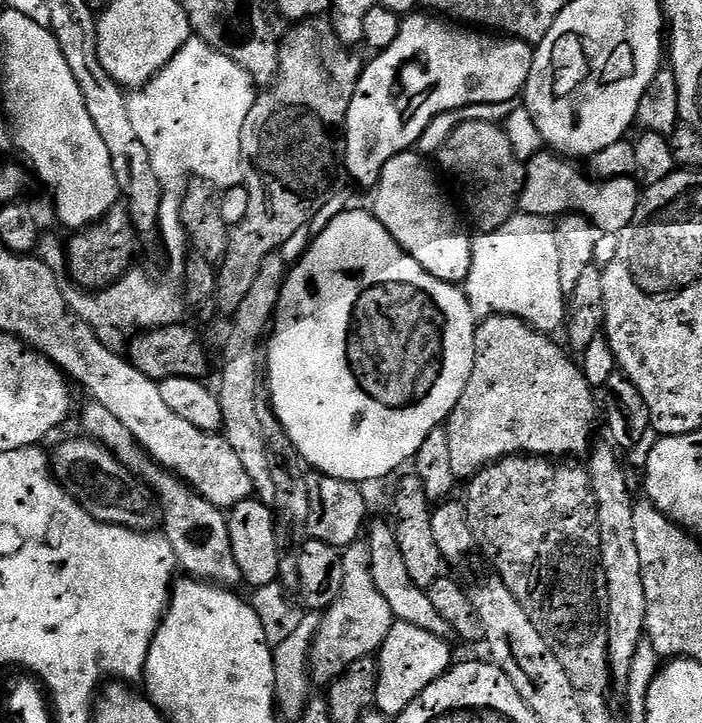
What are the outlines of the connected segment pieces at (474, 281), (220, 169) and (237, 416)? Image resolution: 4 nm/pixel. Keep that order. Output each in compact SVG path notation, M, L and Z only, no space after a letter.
M517 214L498 230L477 235L472 242L470 274L462 291L472 315L513 316L537 332L556 334L566 324L566 297L558 278L555 227L545 217Z
M189 38L182 50L174 54L169 64L154 77L151 84L137 91L131 97L130 107L132 121L138 138L142 138L142 146L146 146L146 154L150 154L150 166L158 174L158 182L162 186L162 210L160 211L159 239L164 239L164 248L172 259L172 268L176 274L183 273L185 261L190 255L188 235L182 226L182 190L187 188L189 180L205 180L216 189L239 188L244 183L242 170L242 126L246 122L246 114L254 106L258 95L257 85L252 83L250 74L238 66L226 54L214 50L206 42Z
M277 254L266 258L266 262L262 262L262 270L258 270L258 279L255 280L254 287L248 291L242 306L238 306L238 310L231 317L232 333L229 334L228 345L224 348L224 365L220 368L220 388L218 387L222 418L224 419L222 434L228 439L230 446L234 446L234 454L238 454L238 460L245 467L246 474L250 474L255 495L269 506L272 506L275 502L273 479L270 478L269 460L266 459L265 440L262 438L261 423L258 422L256 405L257 391L262 385L262 344L260 348L260 339L263 336L265 339L266 333L273 323L276 307L284 289L286 263L284 264L282 257L283 255Z

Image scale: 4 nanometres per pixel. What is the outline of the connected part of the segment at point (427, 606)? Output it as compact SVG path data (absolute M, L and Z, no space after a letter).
M374 520L366 528L368 565L374 578L374 586L378 586L378 594L386 598L393 617L410 626L422 626L422 630L430 630L430 634L435 636L451 637L453 635L451 626L444 621L442 614L438 614L438 610L434 610L434 602L430 602L427 591L415 585L414 579L410 578L410 573L406 570L405 559L402 558L402 553L396 544L395 527L389 521L387 524L384 520Z

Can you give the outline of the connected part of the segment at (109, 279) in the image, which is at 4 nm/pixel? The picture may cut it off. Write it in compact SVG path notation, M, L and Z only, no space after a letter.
M117 202L109 207L97 224L79 229L72 241L66 244L66 272L72 275L71 283L89 292L98 292L116 284L124 275L133 271L136 251L142 244L141 236L136 233L130 218L128 205Z

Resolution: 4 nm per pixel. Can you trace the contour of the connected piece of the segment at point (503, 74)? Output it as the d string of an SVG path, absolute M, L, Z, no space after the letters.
M409 14L401 19L398 38L394 38L388 48L377 51L369 64L367 61L363 65L360 81L354 90L344 123L343 171L347 179L349 176L360 188L375 189L386 162L415 149L423 141L426 126L430 126L434 118L473 104L508 104L523 93L530 78L534 48L525 40L501 38L480 30L465 30L447 19L432 14L420 15Z

